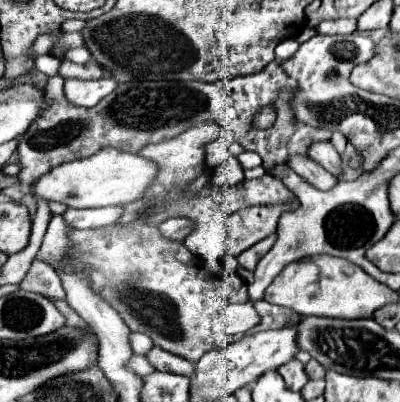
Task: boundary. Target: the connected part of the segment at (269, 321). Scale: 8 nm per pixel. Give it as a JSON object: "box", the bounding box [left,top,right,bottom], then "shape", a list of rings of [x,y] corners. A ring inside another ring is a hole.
{"box":[254,301,300,331],"shape":[[[258,301],[256,303],[256,309],[260,311],[262,315],[262,323],[254,329],[254,331],[266,331],[266,329],[280,329],[282,325],[286,325],[288,321],[296,325],[296,321],[300,319],[300,315],[284,309],[284,307],[278,307],[278,305],[270,305],[266,301]]]}

